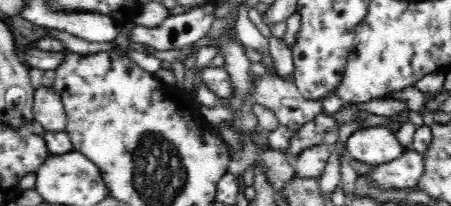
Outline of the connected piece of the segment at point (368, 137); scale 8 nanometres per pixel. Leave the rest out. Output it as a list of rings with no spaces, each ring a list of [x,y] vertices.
[[[369,127],[358,130],[347,139],[346,153],[353,159],[376,166],[399,157],[405,149],[389,128]]]

